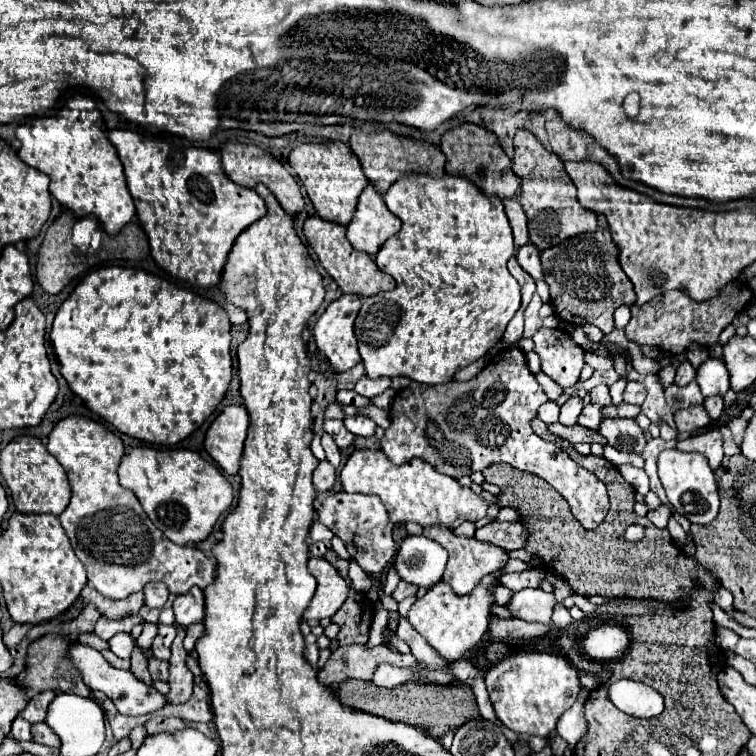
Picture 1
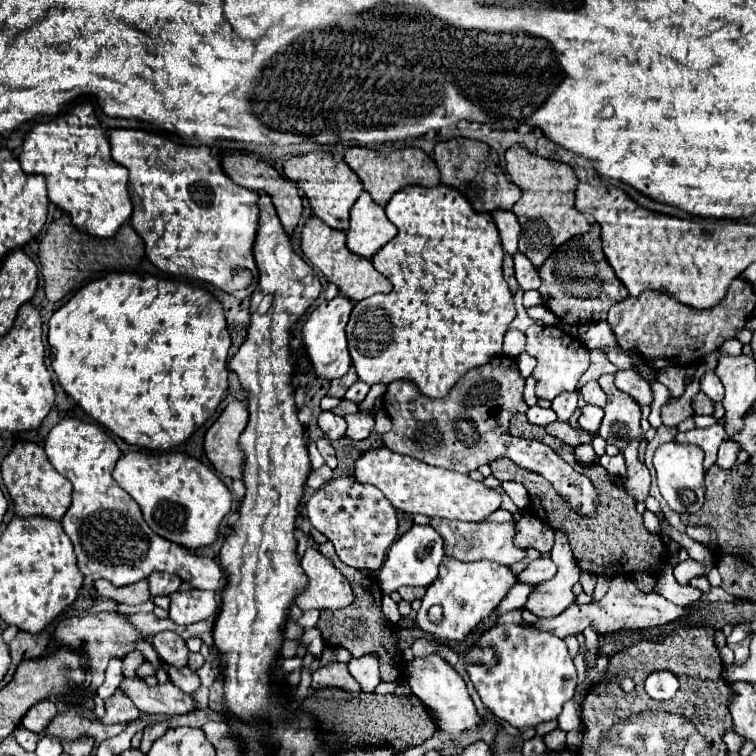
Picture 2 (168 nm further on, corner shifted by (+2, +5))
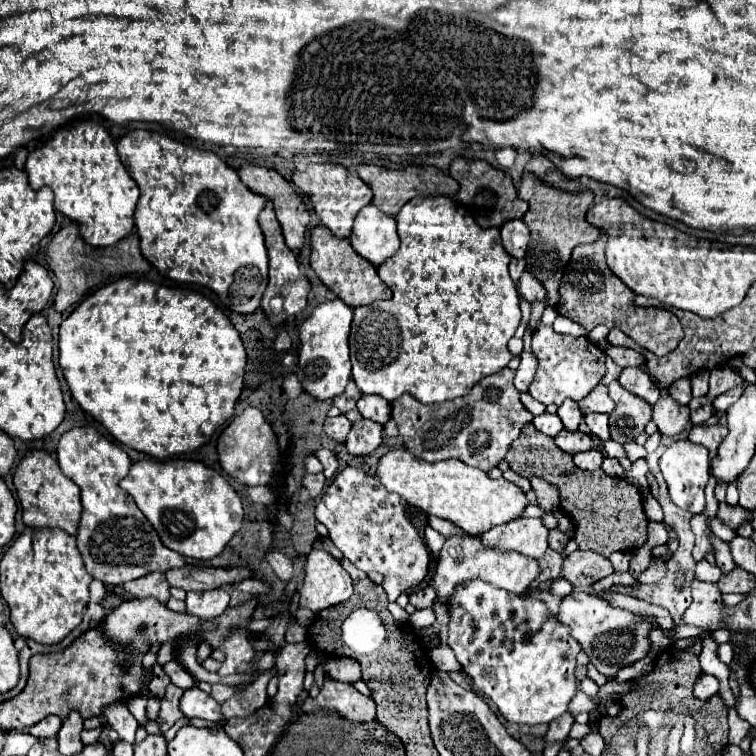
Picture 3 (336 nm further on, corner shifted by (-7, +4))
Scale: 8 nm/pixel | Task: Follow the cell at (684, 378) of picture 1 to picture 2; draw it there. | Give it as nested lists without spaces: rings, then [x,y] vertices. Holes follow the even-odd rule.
[[[674,365],[664,367],[664,369],[658,373],[658,381],[668,387],[668,391],[670,391],[670,395],[672,395],[674,399],[680,397],[680,395],[684,393],[684,389],[686,389],[684,377],[686,377],[684,367],[674,367]]]

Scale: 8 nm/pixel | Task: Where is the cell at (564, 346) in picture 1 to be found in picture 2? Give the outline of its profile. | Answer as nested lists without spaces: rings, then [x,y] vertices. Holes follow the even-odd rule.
[[[532,325],[526,331],[526,353],[536,357],[538,365],[532,371],[532,377],[536,379],[536,397],[552,401],[562,391],[576,391],[578,381],[584,375],[584,371],[590,365],[590,351],[582,347],[578,341],[564,343],[558,337],[552,337],[544,325]]]

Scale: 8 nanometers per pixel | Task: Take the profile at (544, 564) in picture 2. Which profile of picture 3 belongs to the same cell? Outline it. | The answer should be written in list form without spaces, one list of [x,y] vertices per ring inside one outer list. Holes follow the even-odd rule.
[[[575,550],[563,560],[563,578],[577,588],[587,588],[599,578],[609,576],[611,572],[611,562],[593,552]]]

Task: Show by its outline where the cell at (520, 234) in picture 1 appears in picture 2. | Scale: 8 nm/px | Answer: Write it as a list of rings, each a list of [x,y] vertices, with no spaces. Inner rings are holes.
[[[496,211],[492,213],[494,223],[500,233],[500,241],[506,253],[514,255],[518,247],[518,235],[520,235],[520,223],[512,211]]]

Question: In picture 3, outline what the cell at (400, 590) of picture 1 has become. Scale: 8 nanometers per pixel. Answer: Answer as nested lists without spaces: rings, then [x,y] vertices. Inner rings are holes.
[[[423,586],[423,588],[417,588],[413,594],[409,594],[409,602],[415,608],[431,608],[435,600],[437,600],[437,594],[433,586]]]

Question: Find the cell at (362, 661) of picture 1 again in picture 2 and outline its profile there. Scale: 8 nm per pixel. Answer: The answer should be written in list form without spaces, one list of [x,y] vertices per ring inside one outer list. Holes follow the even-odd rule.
[[[330,663],[326,667],[316,669],[312,673],[312,689],[322,689],[322,687],[336,687],[348,691],[354,697],[360,695],[360,685],[348,673],[346,663]]]

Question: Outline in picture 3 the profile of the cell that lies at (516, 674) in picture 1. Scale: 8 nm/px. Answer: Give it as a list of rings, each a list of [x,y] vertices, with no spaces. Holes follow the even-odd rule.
[[[471,580],[469,584],[461,584],[461,588],[457,588],[457,596],[453,596],[449,612],[449,646],[453,648],[463,670],[473,678],[475,688],[491,698],[505,720],[527,726],[549,724],[567,712],[567,704],[577,694],[575,668],[581,644],[573,640],[569,628],[553,620],[545,604],[523,596],[513,596],[505,590],[481,584],[481,580]]]

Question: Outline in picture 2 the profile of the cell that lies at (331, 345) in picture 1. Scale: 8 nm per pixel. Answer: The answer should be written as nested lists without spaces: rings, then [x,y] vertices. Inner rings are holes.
[[[336,295],[330,301],[322,301],[308,317],[308,321],[302,327],[302,341],[304,341],[304,349],[306,355],[316,371],[318,381],[332,381],[342,377],[348,367],[350,367],[350,355],[348,355],[348,347],[346,347],[346,333],[344,327],[348,323],[352,311],[352,301],[346,299],[344,295]]]

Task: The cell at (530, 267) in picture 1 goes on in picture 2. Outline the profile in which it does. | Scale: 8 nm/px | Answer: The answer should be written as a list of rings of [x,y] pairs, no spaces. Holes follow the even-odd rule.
[[[522,253],[514,255],[514,277],[516,277],[516,281],[518,281],[522,291],[530,291],[530,289],[538,289],[540,287],[538,271],[530,263],[530,259],[524,259]]]

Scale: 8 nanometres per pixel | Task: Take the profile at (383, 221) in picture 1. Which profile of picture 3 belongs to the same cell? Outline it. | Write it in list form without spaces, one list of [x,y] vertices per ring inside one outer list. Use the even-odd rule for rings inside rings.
[[[367,204],[355,218],[351,246],[357,254],[379,266],[399,250],[395,218],[377,210],[375,204]]]

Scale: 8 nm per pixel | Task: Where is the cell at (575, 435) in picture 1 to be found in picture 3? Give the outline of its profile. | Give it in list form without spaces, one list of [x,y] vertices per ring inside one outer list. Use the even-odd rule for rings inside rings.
[[[563,428],[563,432],[559,432],[555,436],[555,444],[565,450],[565,452],[571,452],[571,454],[577,454],[577,452],[585,452],[591,448],[591,436],[585,434],[585,432],[567,432]]]

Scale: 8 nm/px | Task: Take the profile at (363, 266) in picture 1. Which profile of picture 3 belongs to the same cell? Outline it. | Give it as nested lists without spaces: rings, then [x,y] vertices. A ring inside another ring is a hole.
[[[325,226],[311,228],[311,268],[317,272],[323,284],[329,286],[337,294],[337,298],[341,298],[351,308],[391,296],[391,290],[379,278],[377,268],[353,250],[349,238],[337,238]]]

